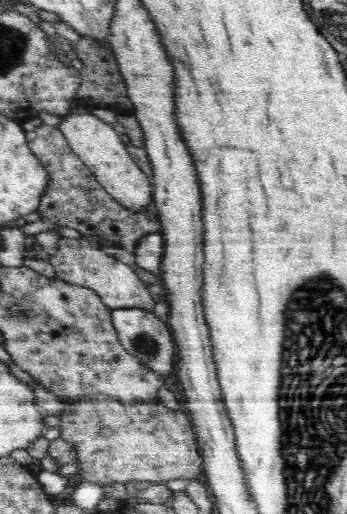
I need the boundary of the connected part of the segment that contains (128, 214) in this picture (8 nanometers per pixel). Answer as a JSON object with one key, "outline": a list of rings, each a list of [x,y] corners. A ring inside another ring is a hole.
{"outline":[[[41,124],[31,131],[25,130],[26,144],[33,152],[33,155],[43,164],[45,171],[49,176],[49,181],[43,190],[37,213],[41,215],[40,220],[36,222],[27,222],[21,227],[21,231],[28,235],[37,235],[41,231],[56,231],[57,227],[69,227],[79,231],[81,236],[87,236],[99,240],[102,245],[105,242],[111,242],[115,246],[134,254],[139,239],[151,232],[161,233],[159,218],[153,216],[153,206],[146,209],[133,211],[115,201],[111,194],[96,180],[91,170],[73,153],[66,137],[58,130],[58,126],[49,126]]]}

